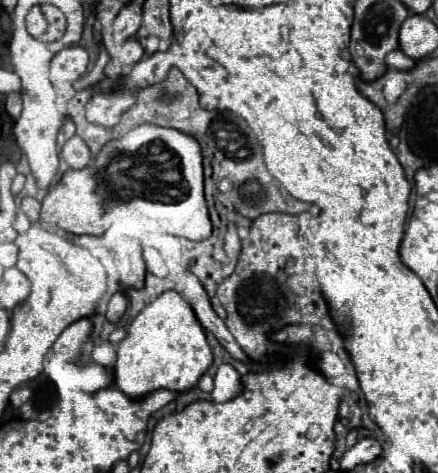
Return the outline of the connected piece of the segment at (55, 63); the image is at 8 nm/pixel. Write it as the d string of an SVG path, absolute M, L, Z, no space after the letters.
M79 45L65 47L51 59L51 81L73 83L85 73L87 63L89 63L89 55L83 47Z

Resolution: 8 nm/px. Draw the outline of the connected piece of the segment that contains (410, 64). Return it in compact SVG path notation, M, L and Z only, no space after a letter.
M397 49L387 55L387 65L397 71L411 71L415 67L415 61Z

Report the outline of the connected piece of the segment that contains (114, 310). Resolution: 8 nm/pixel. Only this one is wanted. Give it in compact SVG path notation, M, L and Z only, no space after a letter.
M115 293L113 297L111 297L111 301L109 301L109 307L107 307L107 321L109 323L119 323L119 319L123 317L123 313L125 313L125 309L127 309L127 299L125 299L125 295L123 293Z

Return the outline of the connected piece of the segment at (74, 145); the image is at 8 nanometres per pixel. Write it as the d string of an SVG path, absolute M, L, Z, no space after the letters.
M73 135L61 149L61 157L65 159L65 163L71 167L71 169L81 169L85 167L89 161L91 161L91 151L87 147L87 143L79 137L79 135Z

